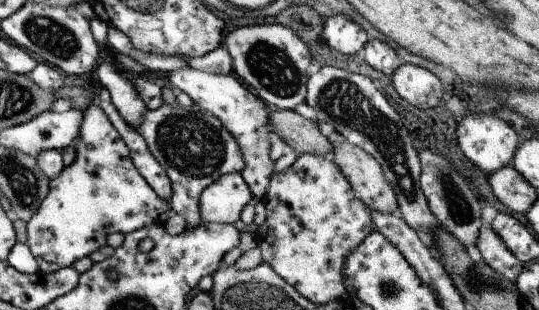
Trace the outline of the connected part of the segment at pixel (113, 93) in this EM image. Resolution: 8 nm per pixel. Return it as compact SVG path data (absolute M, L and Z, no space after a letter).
M103 62L97 68L96 72L99 75L99 80L102 86L109 92L112 104L119 110L121 117L130 125L135 128L141 123L145 112L149 109L146 107L142 99L140 98L135 86L133 86L130 80L123 78L119 72L116 72L114 68L117 68L113 62Z

